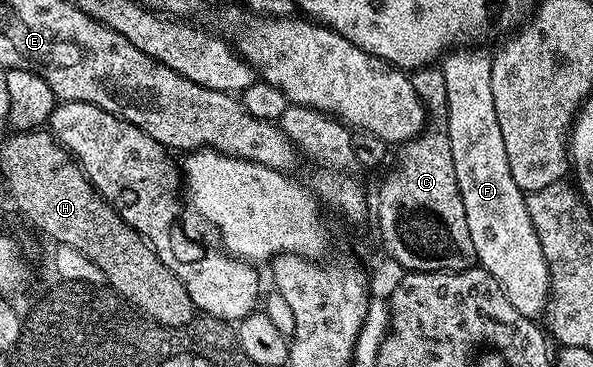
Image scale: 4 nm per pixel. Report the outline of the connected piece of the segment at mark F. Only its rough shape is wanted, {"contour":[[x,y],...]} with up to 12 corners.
{"contour":[[492,55],[441,62],[478,265],[535,320],[551,273],[509,172]]}

